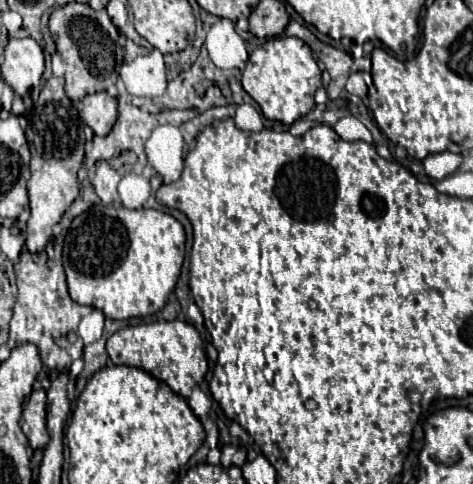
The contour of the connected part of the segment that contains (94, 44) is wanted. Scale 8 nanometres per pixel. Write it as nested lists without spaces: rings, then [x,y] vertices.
[[[69,2],[53,10],[49,18],[49,30],[57,44],[57,52],[65,62],[65,90],[67,96],[77,102],[87,94],[107,90],[119,76],[119,32],[105,10],[93,10],[89,4]]]

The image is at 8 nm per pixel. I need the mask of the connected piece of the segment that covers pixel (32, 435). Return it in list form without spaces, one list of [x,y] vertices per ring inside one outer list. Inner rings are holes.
[[[33,390],[21,416],[21,428],[31,444],[31,448],[45,448],[49,442],[49,434],[45,428],[45,406],[47,396],[45,390]]]

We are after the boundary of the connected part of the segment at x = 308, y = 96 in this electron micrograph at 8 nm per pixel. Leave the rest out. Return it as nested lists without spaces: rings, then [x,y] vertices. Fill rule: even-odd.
[[[279,36],[267,40],[251,52],[241,82],[243,90],[261,106],[265,118],[291,126],[315,106],[313,98],[315,90],[321,88],[321,70],[313,58],[311,48],[303,40]]]

